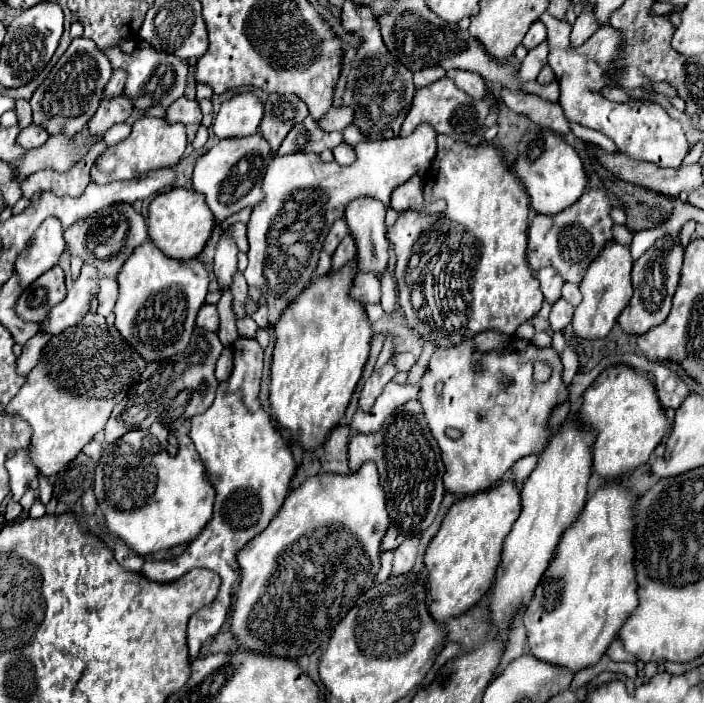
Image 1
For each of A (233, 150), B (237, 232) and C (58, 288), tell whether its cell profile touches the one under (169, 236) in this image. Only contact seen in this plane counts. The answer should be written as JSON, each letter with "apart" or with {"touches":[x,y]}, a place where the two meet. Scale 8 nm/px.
{"A":{"touches":[205,200]},"B":"apart","C":"apart"}

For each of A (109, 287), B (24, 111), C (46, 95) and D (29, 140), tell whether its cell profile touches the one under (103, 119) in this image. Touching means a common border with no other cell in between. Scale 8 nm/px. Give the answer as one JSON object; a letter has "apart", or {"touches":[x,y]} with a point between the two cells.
{"A":"apart","B":"apart","C":{"touches":[94,113]},"D":"apart"}

